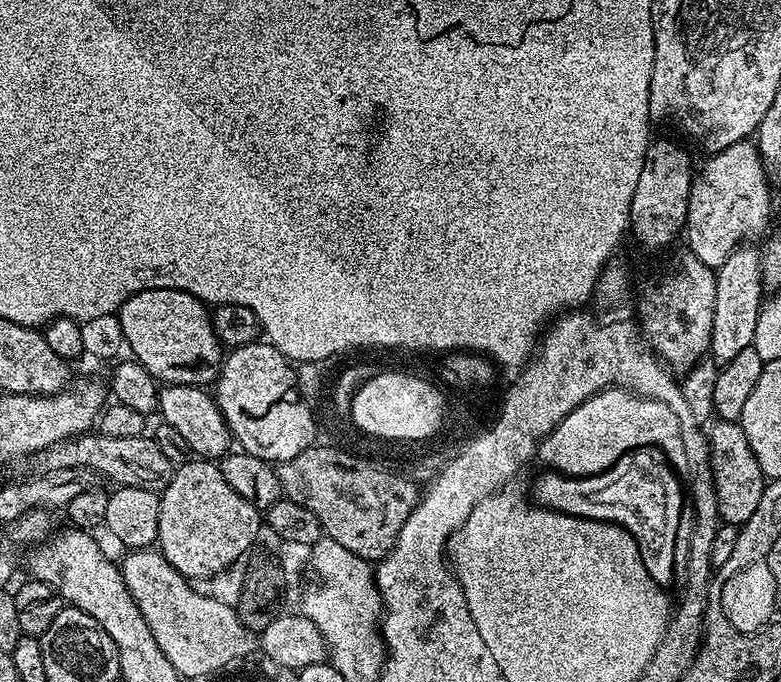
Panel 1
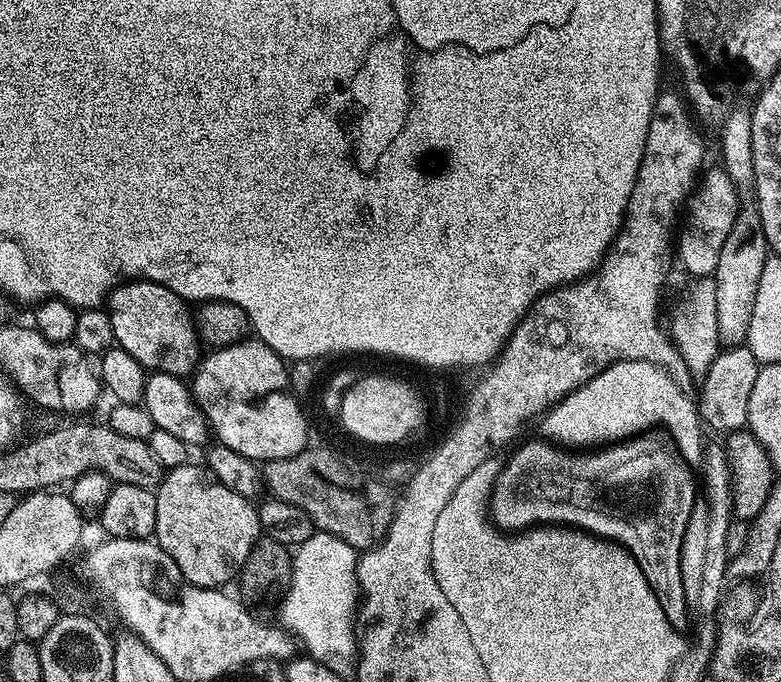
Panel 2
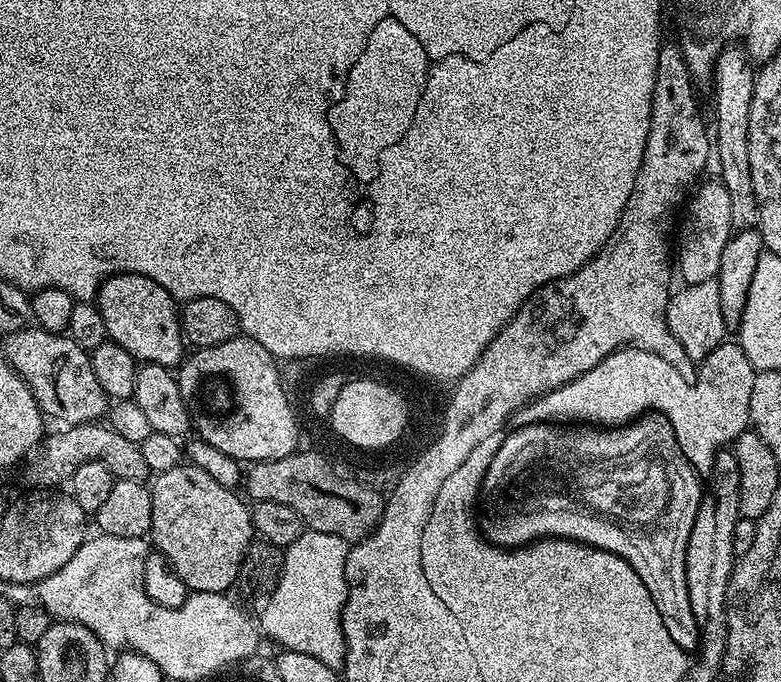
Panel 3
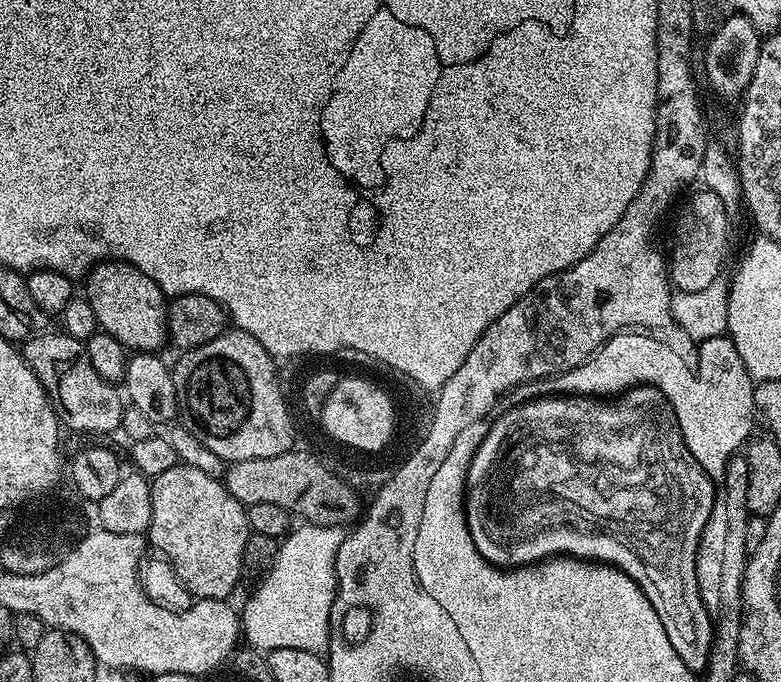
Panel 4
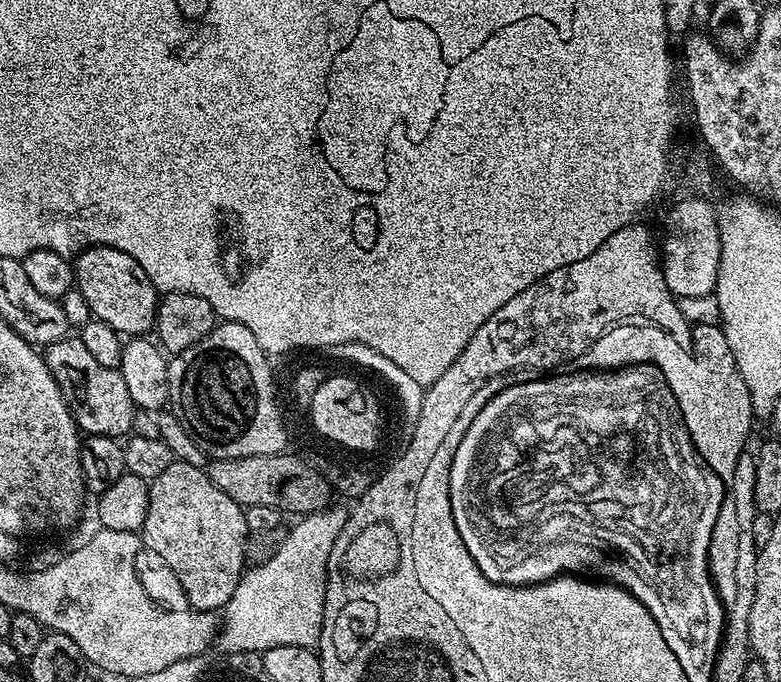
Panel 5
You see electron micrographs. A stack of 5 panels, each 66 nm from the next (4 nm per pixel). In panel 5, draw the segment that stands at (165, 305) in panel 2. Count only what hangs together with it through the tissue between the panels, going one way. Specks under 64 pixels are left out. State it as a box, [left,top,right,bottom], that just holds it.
[74,245,158,338]

